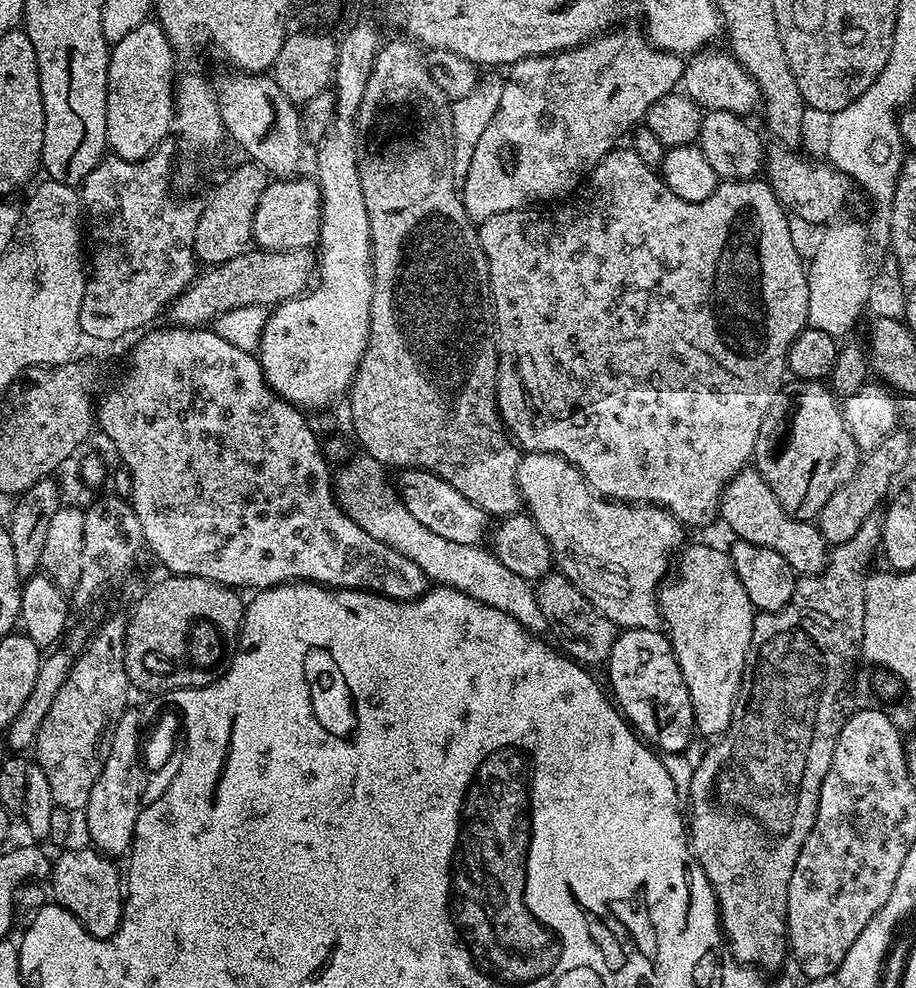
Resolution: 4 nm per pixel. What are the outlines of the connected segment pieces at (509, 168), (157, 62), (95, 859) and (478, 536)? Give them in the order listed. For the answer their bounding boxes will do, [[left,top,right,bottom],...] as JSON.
[[462,32,686,222],[106,18,178,160],[50,847,125,940],[394,468,490,546]]

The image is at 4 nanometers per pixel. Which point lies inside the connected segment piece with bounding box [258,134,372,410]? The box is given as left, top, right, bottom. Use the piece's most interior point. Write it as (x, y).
(312, 346)

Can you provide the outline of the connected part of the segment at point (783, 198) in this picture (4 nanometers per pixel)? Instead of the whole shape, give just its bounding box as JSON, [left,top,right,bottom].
[764,142,854,225]

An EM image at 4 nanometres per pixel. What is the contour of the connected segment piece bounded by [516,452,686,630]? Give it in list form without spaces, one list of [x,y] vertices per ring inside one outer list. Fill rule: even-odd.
[[[524,452],[518,462],[516,481],[523,507],[538,526],[538,530],[542,530],[542,534],[546,536],[558,571],[571,584],[582,589],[584,597],[598,611],[606,614],[606,618],[610,618],[617,629],[659,629],[662,621],[658,593],[660,585],[665,583],[669,575],[668,559],[671,558],[672,551],[674,556],[676,544],[685,543],[685,525],[665,508],[658,508],[654,504],[626,504],[604,499],[599,492],[592,491],[588,479],[569,460],[549,452]]]

